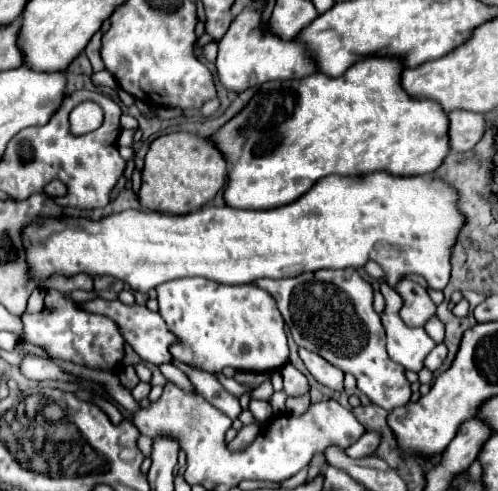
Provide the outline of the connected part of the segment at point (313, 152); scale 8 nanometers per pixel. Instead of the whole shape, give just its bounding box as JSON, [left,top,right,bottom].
[214,56,450,210]

